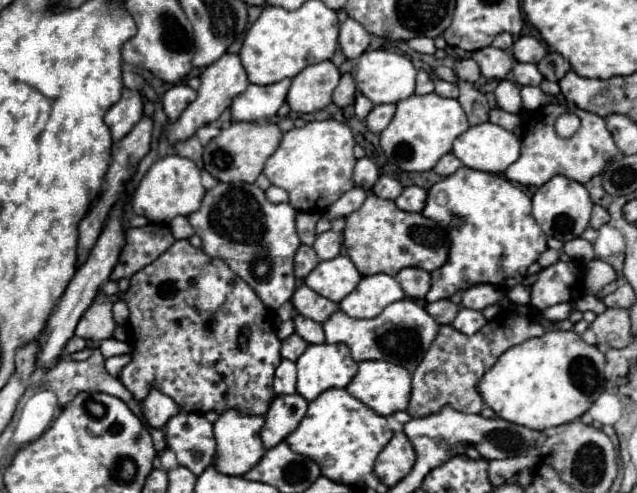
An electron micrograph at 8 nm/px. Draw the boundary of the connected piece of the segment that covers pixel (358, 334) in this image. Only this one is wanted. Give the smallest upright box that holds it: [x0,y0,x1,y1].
[324,299,440,373]

